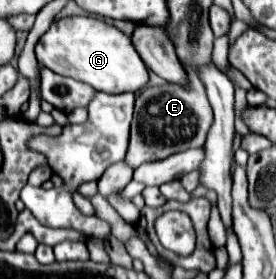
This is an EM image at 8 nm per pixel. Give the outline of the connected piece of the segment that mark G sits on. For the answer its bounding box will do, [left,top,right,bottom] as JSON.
[36,17,148,93]

